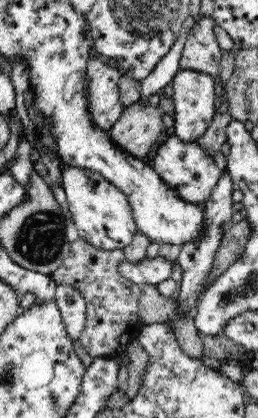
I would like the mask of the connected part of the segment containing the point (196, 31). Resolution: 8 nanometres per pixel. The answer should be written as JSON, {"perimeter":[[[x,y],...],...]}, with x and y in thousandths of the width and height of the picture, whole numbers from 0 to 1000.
{"perimeter":[[[791,38],[752,55],[717,100],[694,165],[740,165],[814,177],[845,189],[868,120],[829,77],[841,62],[822,38]]]}

